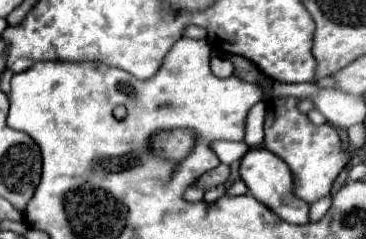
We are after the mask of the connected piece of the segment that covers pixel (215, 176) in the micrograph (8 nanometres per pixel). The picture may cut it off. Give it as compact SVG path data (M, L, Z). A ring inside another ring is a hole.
M221 163L219 167L203 173L203 175L193 183L193 187L199 187L199 189L207 191L207 189L213 189L213 187L217 187L217 185L223 185L223 183L227 181L227 177L229 177L229 165L223 165L223 163Z

